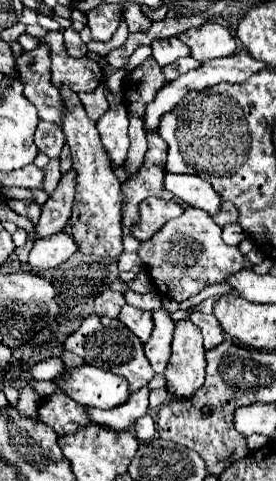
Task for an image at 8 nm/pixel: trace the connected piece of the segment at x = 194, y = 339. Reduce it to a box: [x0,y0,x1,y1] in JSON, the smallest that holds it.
[165,319,205,397]

